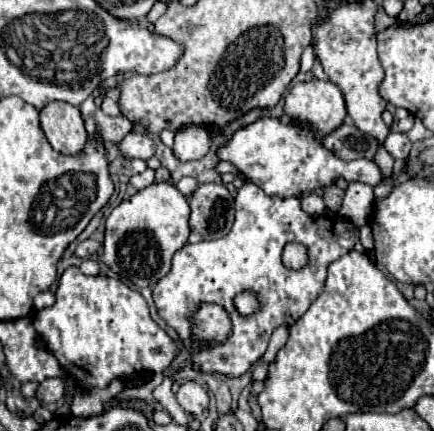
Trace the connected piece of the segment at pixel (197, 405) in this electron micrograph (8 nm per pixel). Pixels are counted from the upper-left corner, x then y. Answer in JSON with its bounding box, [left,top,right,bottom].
[177,381,209,415]

